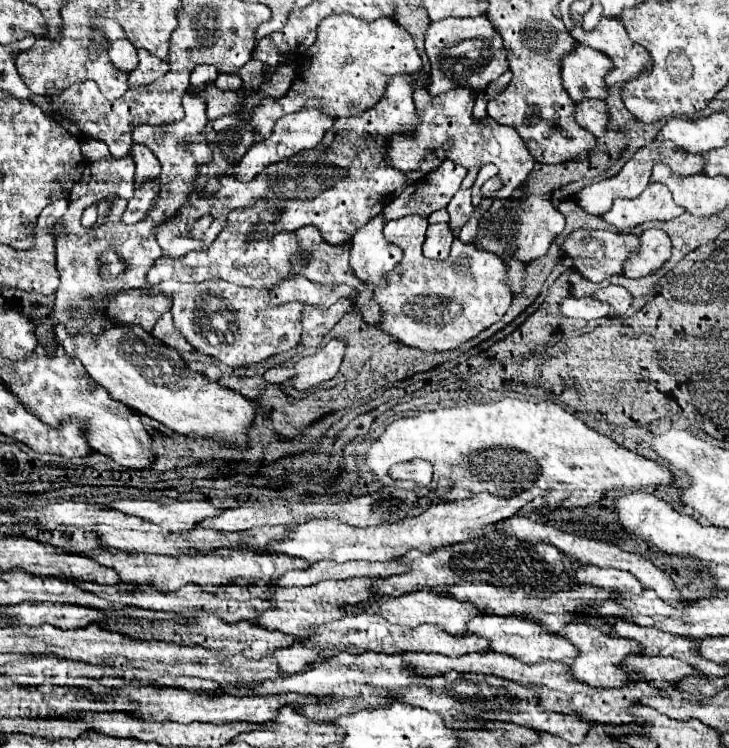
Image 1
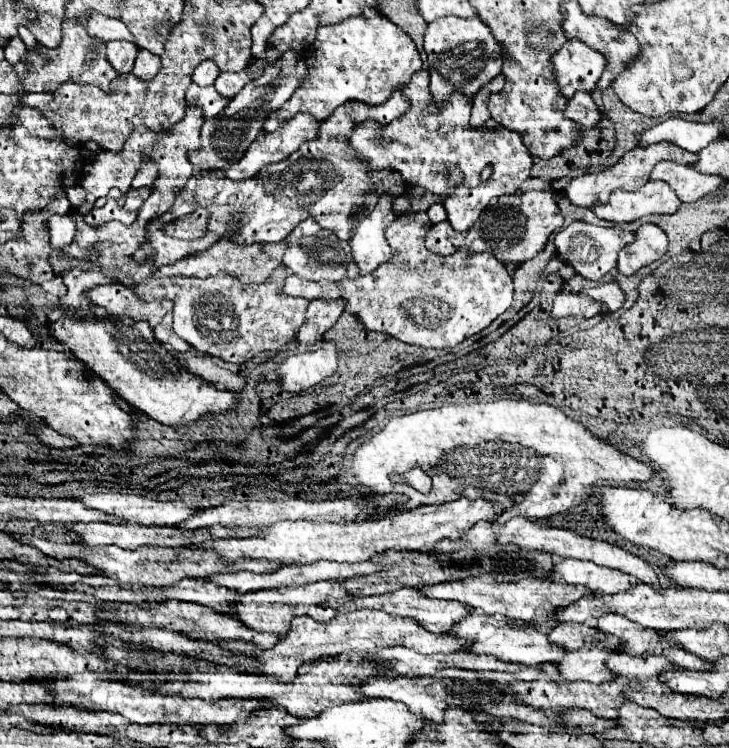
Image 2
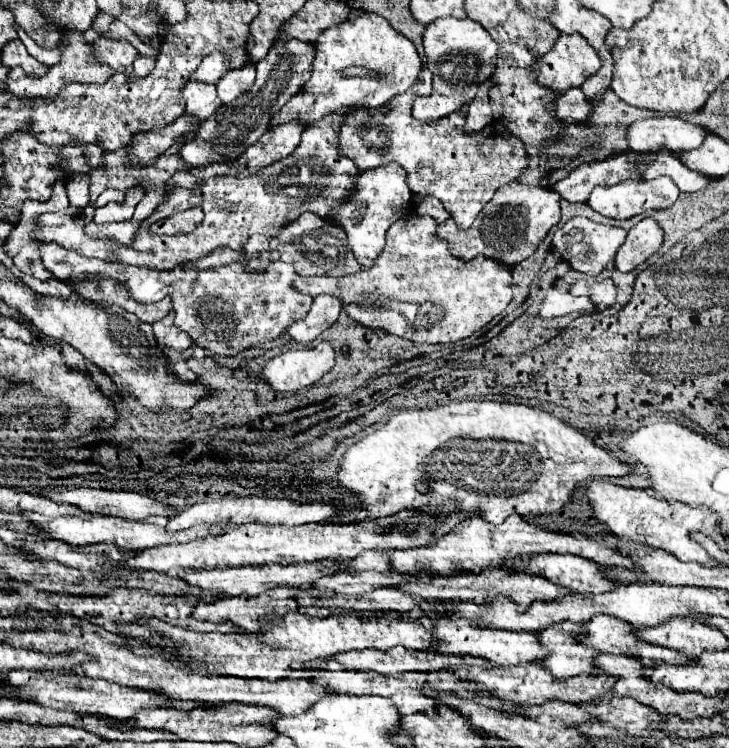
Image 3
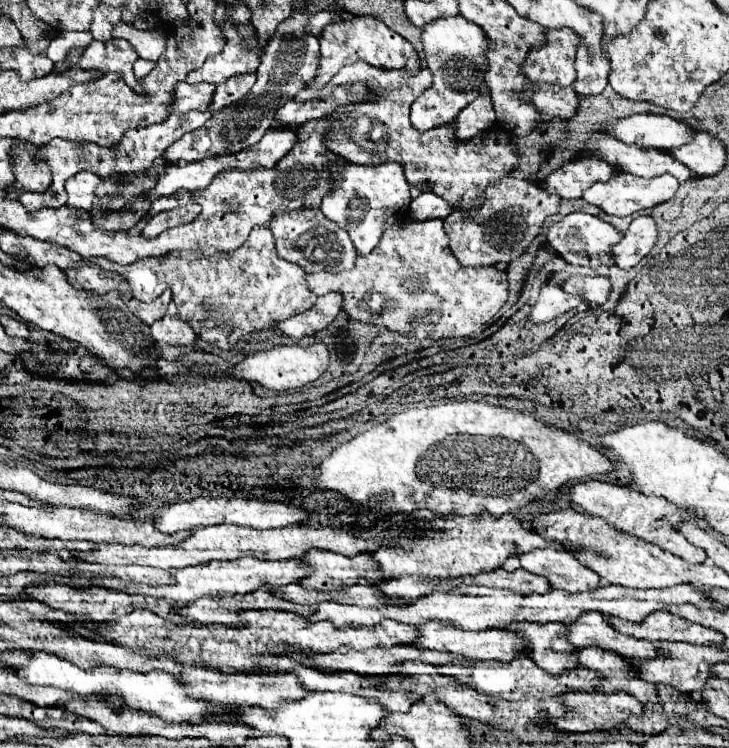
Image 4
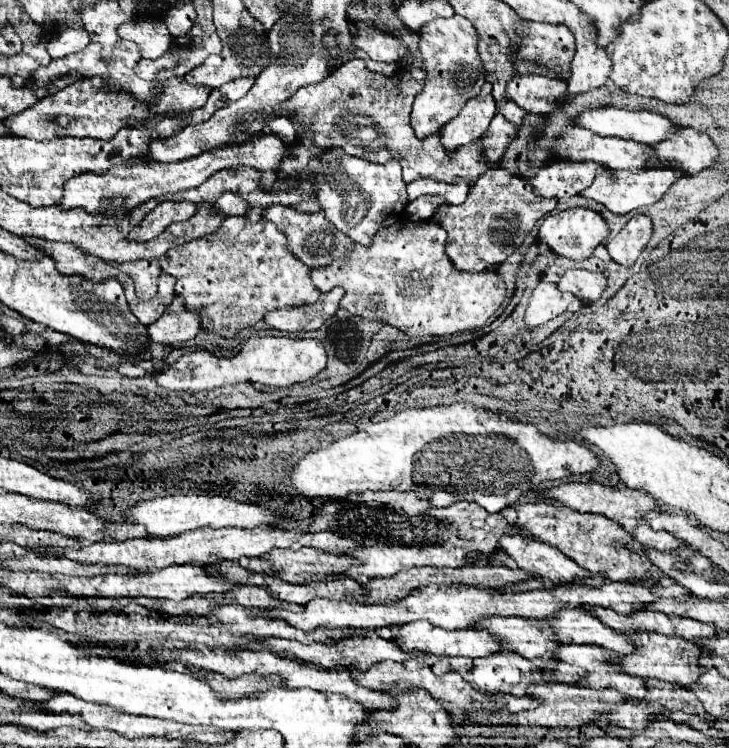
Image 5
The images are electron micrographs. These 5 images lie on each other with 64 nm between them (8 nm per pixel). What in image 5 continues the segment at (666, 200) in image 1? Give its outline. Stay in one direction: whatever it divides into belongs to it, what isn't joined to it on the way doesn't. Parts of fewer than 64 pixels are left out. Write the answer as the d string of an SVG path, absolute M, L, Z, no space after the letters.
M602 168L602 172L596 174L594 182L580 192L580 196L604 204L614 214L628 214L640 206L654 204L656 200L660 200L674 180L676 180L676 172L672 168L648 168L640 172Z

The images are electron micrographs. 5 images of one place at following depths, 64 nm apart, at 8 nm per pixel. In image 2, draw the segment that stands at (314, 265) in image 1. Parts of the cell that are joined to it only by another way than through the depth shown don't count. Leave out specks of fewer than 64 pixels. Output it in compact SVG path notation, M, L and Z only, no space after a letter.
M306 218L302 220L288 236L286 236L288 248L284 252L282 262L296 274L306 280L344 280L344 278L356 278L360 274L360 268L352 260L350 244L340 240L334 232L328 232L326 228L320 228L316 220Z

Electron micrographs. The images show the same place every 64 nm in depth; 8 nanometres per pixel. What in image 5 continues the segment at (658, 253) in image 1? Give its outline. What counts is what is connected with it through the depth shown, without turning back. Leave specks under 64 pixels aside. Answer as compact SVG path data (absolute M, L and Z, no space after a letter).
M644 214L632 216L624 228L606 242L606 250L612 260L622 266L632 266L640 252L646 248L652 236L652 222Z

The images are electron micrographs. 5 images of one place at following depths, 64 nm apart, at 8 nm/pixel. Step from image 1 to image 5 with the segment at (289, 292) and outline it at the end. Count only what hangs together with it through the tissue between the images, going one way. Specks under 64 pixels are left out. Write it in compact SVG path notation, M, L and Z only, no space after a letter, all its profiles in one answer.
M432 222L394 224L380 228L370 246L352 242L346 258L312 270L312 282L320 292L334 286L346 290L342 308L354 316L380 320L396 326L408 336L446 336L482 328L500 308L506 288L494 270L458 272L444 254L446 232Z

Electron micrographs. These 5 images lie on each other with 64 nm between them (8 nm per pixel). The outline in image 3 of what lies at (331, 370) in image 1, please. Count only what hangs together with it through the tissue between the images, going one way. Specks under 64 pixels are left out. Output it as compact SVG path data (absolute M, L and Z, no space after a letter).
M320 342L314 348L288 350L266 360L258 372L258 378L280 392L302 390L318 382L332 366L334 350L328 342Z

